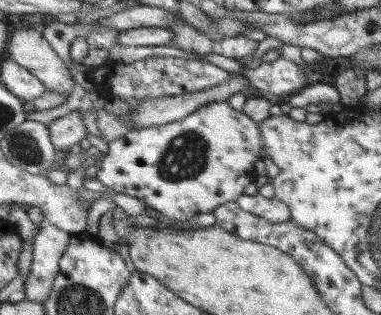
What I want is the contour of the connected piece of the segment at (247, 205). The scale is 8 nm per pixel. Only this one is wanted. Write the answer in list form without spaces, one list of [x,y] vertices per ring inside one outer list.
[[[244,194],[240,197],[239,203],[243,209],[265,217],[272,222],[285,223],[293,219],[292,209],[289,204],[277,197],[267,198],[261,194]]]

